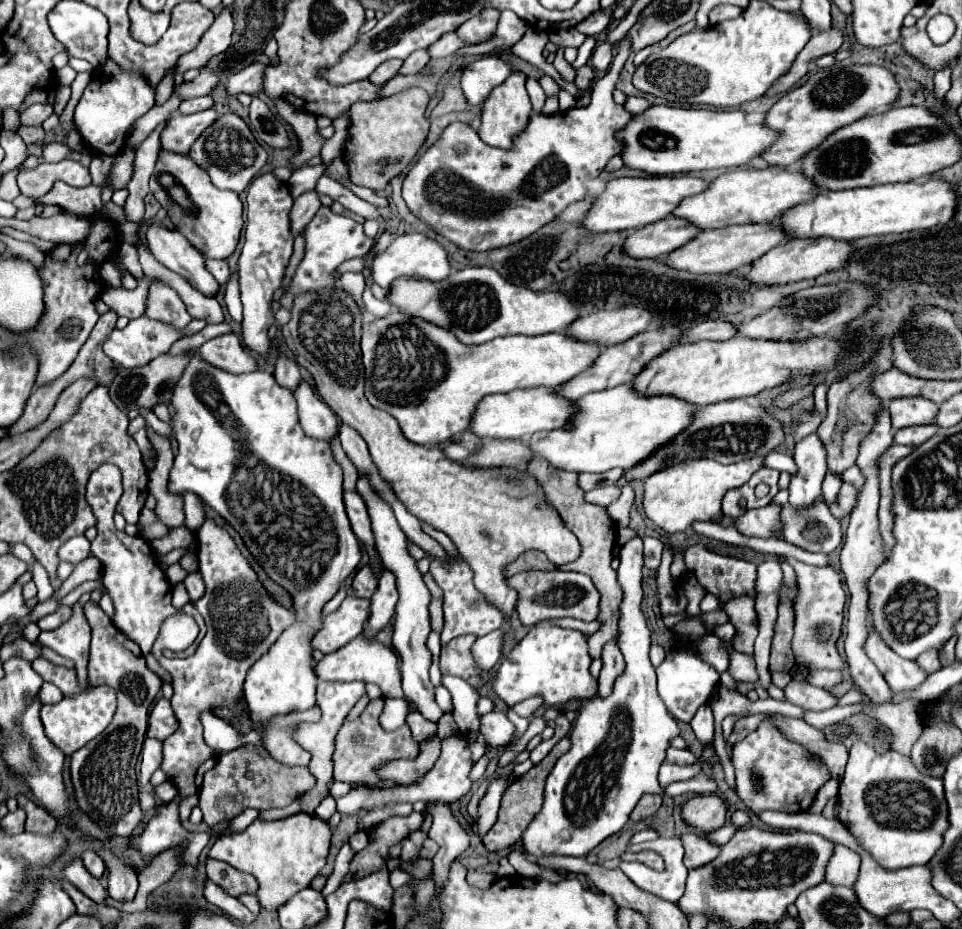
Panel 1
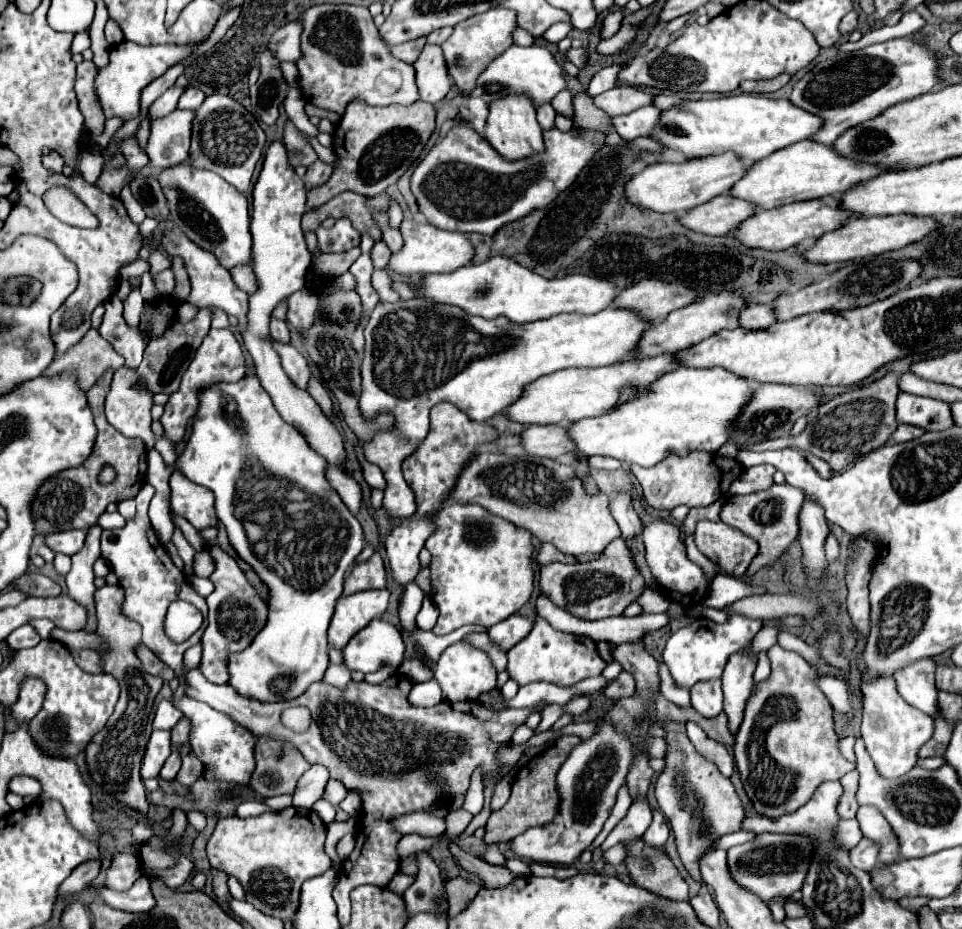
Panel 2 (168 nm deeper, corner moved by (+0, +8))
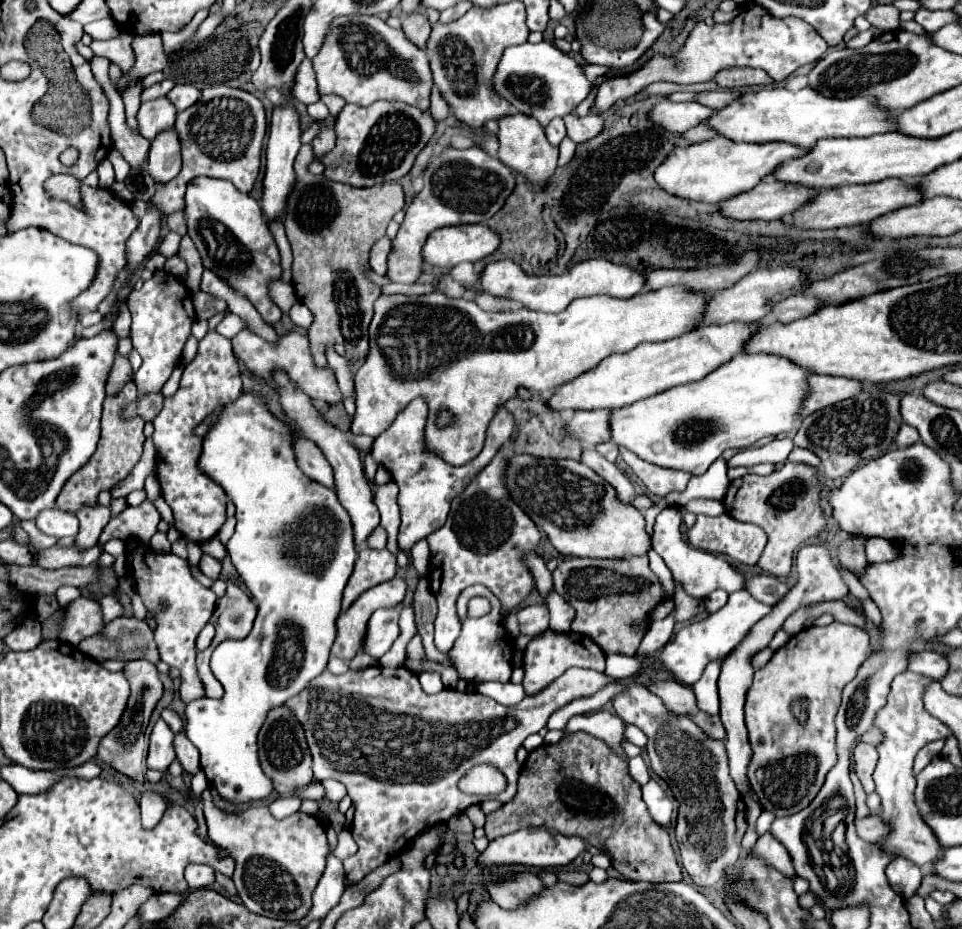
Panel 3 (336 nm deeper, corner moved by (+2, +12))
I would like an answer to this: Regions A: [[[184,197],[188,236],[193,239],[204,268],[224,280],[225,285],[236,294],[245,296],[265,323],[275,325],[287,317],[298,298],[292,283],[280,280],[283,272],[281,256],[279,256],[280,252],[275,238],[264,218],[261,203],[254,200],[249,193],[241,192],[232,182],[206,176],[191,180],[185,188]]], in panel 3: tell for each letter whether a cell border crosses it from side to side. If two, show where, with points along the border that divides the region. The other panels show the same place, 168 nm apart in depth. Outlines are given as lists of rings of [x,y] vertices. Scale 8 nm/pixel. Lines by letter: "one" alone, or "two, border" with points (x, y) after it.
A: two, border (279, 280), (277, 279), (269, 287), (269, 294), (272, 301), (285, 316)

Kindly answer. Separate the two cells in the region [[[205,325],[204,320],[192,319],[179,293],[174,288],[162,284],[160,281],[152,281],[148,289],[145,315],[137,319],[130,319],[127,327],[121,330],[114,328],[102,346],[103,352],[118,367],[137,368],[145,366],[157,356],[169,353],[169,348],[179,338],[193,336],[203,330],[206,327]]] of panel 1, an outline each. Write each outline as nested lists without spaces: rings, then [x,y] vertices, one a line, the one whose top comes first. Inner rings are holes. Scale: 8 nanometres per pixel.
[[[152,281],[149,286],[145,315],[177,329],[184,328],[192,319],[179,293],[160,281]]]
[[[146,315],[140,316],[137,319],[130,319],[127,327],[117,330],[114,328],[107,336],[103,344],[103,352],[106,356],[109,356],[110,360],[123,368],[137,368],[150,364],[151,360],[157,358],[165,353],[169,353],[174,342],[177,342],[179,338],[185,338],[186,336],[193,336],[203,330],[206,326],[204,320],[191,319],[191,323],[187,324],[182,329],[177,329],[173,325],[163,323],[163,321],[148,318]]]

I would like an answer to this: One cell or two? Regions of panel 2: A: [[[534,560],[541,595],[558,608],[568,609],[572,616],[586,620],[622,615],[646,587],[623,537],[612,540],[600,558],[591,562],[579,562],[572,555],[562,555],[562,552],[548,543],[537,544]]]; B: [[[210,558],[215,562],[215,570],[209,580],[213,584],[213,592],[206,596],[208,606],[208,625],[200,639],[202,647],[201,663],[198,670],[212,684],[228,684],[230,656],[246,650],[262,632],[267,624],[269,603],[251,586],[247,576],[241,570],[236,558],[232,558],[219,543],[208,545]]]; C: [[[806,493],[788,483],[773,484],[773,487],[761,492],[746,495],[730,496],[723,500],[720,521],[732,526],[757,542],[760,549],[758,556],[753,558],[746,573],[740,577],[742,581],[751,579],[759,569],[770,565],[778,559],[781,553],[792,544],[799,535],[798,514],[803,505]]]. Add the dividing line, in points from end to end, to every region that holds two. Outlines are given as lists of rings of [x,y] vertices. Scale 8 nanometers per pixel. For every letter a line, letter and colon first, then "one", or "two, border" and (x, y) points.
A: two, border (578, 562), (569, 564), (553, 561), (543, 562), (536, 566)
B: one
C: one

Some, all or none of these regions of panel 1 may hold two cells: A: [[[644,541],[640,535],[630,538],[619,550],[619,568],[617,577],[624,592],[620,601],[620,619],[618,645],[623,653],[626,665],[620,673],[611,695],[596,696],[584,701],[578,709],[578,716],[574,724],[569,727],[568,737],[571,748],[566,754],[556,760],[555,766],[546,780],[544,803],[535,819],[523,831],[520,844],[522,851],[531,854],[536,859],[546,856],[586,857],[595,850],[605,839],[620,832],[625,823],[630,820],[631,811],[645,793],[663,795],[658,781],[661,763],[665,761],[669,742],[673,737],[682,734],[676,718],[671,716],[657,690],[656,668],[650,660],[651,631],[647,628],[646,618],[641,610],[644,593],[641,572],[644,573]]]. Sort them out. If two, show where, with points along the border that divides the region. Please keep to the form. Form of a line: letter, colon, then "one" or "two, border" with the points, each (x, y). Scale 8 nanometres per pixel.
A: one

